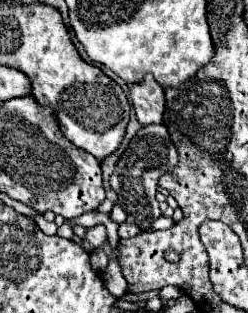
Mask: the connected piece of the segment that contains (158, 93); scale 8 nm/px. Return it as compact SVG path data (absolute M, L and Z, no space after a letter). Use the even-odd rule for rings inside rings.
M144 75L140 83L132 83L130 95L132 95L134 109L136 109L136 117L142 125L162 123L164 89L152 79L152 75Z

